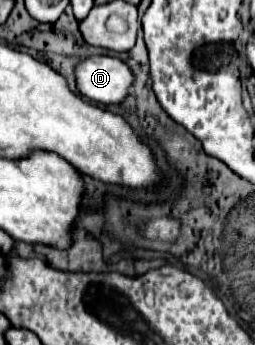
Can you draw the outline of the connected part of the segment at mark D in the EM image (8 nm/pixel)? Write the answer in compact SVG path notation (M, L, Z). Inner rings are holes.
M89 56L75 64L77 90L93 102L119 104L133 84L133 74L125 62L111 56Z

